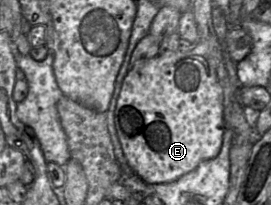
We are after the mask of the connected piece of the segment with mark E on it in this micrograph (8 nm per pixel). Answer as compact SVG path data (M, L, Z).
M199 42L192 50L187 52L178 50L172 53L160 54L150 59L137 61L129 68L122 82L115 109L115 128L128 166L147 184L171 183L195 170L201 162L215 158L221 151L223 134L226 129L223 110L223 90L218 82L215 68L209 62L206 44Z

